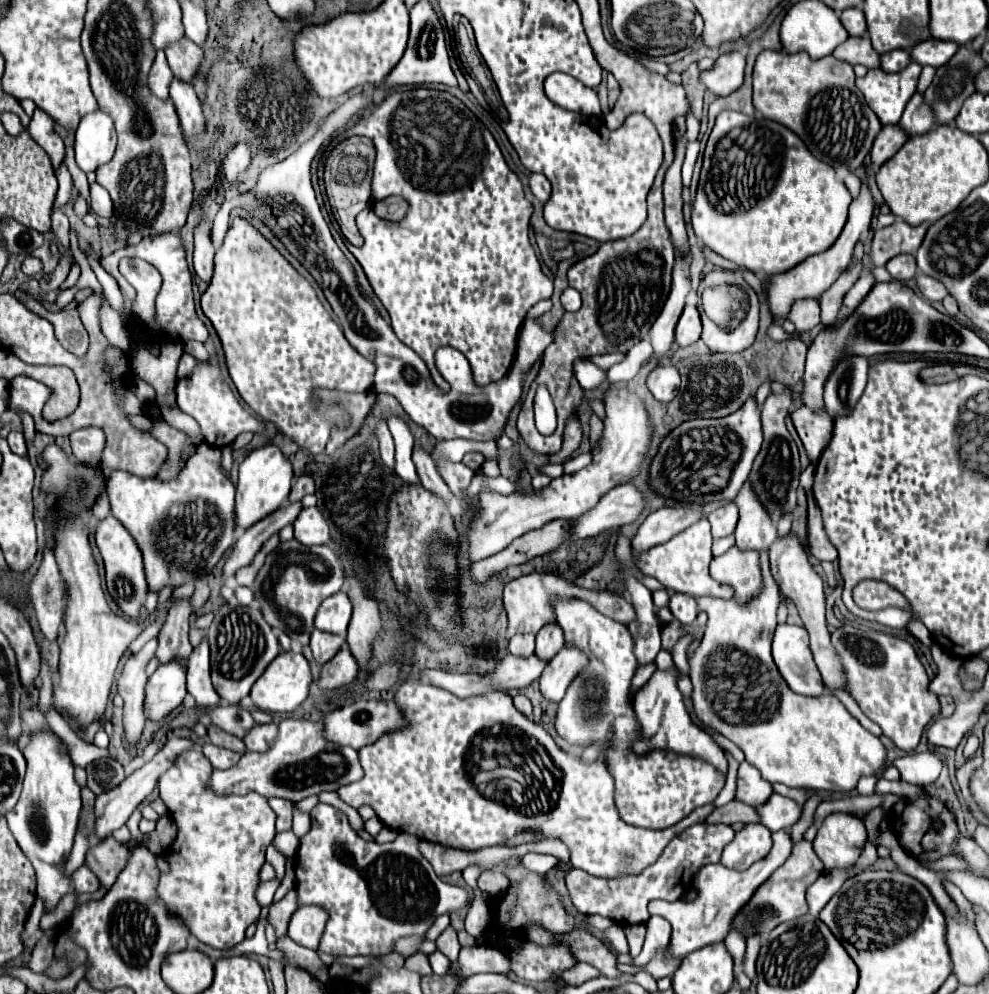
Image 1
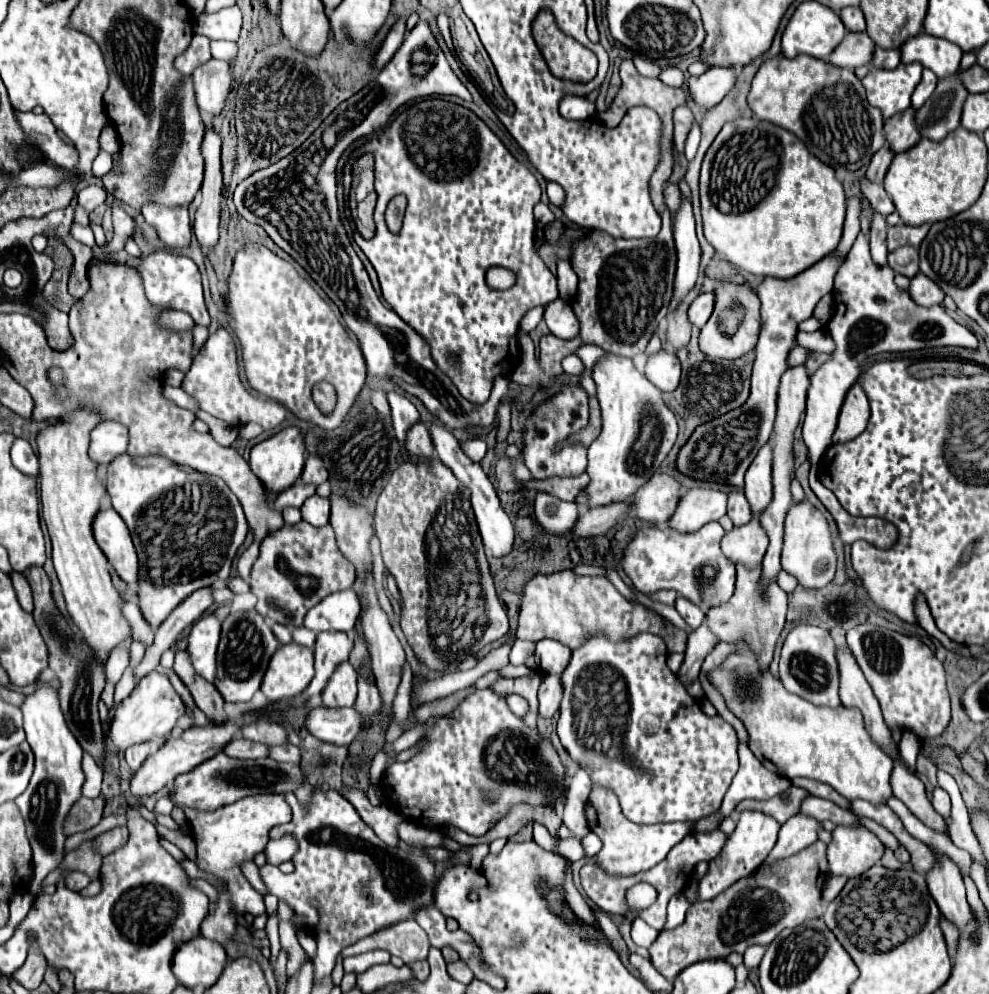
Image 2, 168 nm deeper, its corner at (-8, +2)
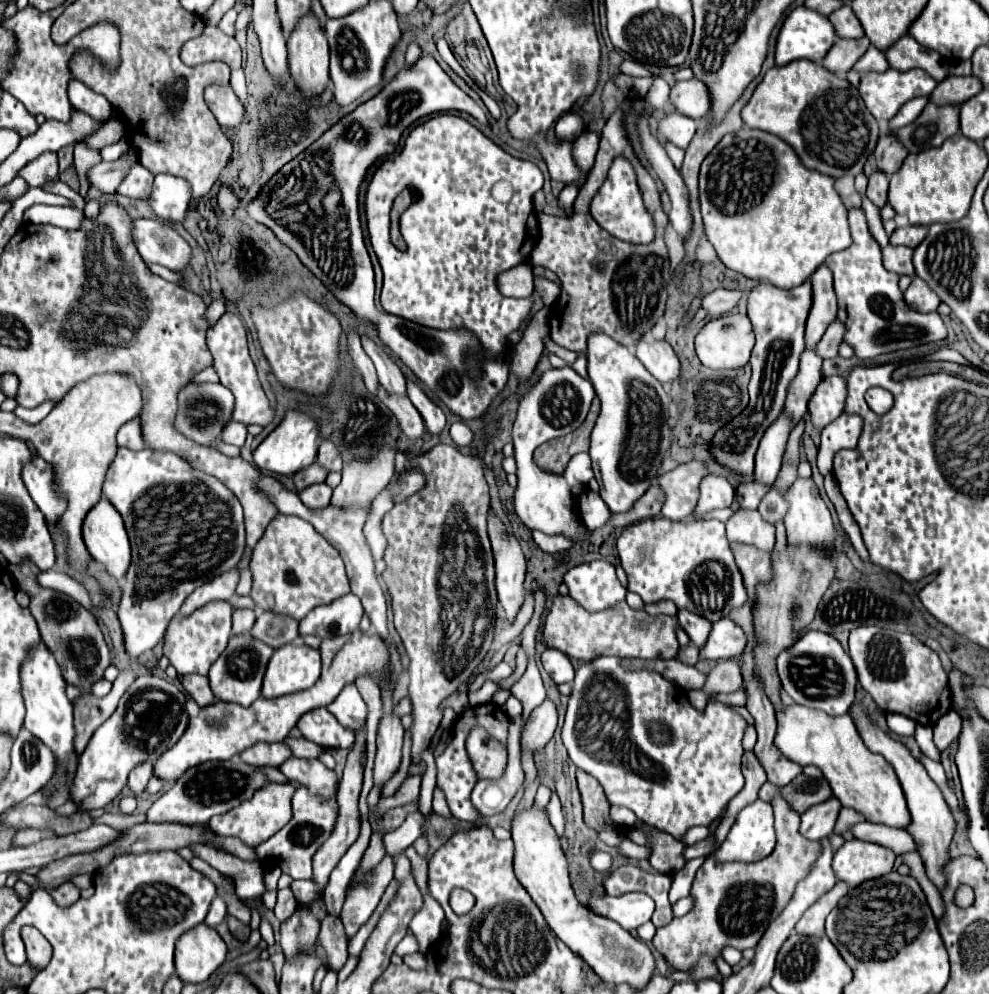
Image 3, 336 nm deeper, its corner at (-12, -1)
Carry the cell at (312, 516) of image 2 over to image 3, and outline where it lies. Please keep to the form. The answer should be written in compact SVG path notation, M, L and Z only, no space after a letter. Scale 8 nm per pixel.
M318 483L318 485L308 485L304 487L300 493L300 499L304 505L308 505L310 509L318 509L330 503L332 497L332 487L328 487L326 483Z

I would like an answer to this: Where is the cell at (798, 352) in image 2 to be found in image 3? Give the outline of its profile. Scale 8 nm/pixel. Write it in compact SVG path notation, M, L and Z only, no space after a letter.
M834 319L834 321L828 325L822 341L818 343L818 351L820 351L820 355L822 355L824 359L830 359L830 357L836 357L836 355L838 355L838 347L840 347L840 343L844 341L844 335L846 335L844 331L846 331L846 329L844 329L844 323L838 321L838 319Z

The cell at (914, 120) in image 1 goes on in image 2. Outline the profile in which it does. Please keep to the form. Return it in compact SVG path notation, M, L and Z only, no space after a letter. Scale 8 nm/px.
M908 108L904 114L896 114L896 118L888 118L884 122L886 142L892 146L892 152L902 152L912 148L920 140L920 128L916 124L916 110Z

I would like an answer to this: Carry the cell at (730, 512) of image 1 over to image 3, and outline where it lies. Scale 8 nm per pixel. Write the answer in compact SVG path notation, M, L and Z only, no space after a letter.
M748 481L748 483L740 483L738 485L738 501L740 507L744 509L758 509L762 497L770 491L770 485L762 485L756 481Z

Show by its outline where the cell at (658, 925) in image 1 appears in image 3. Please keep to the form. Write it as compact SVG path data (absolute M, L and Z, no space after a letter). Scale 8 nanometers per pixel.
M704 857L686 861L686 865L672 875L672 887L670 887L670 903L676 903L682 897L690 895L690 887L694 881L694 875L698 871L698 867L704 863Z

